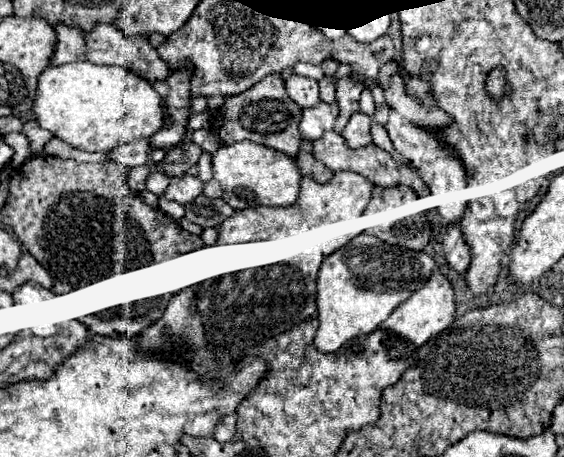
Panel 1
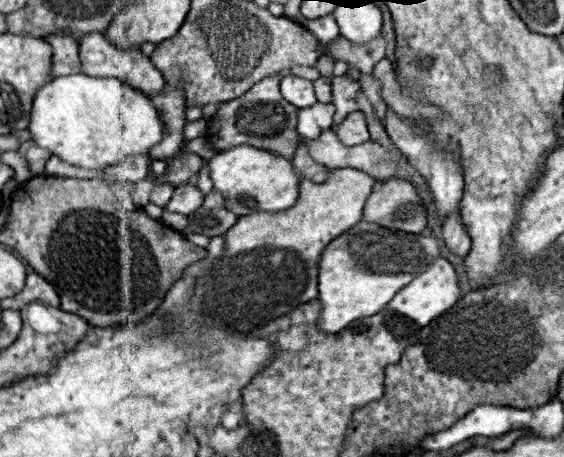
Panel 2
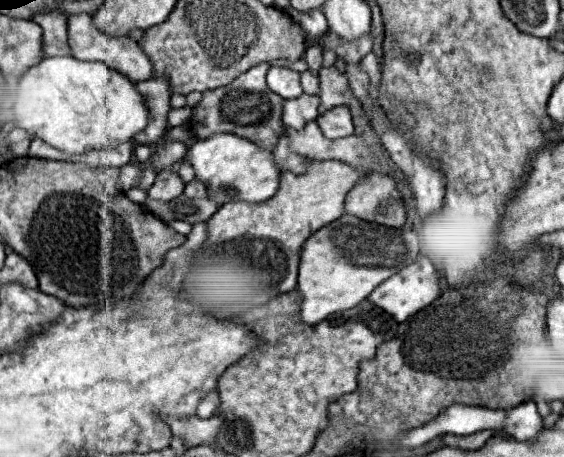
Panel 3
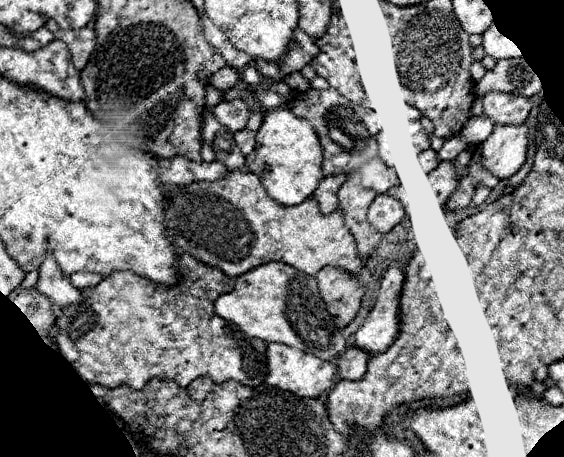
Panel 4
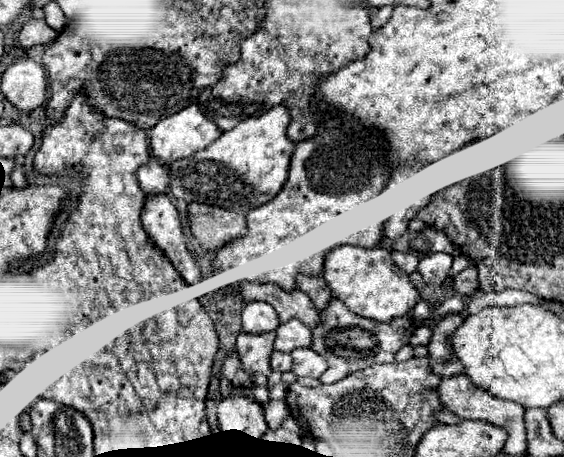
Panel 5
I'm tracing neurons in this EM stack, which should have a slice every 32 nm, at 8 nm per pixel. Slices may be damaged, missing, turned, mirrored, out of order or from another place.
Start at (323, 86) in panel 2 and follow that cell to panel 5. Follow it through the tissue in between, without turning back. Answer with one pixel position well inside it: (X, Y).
(281, 361)

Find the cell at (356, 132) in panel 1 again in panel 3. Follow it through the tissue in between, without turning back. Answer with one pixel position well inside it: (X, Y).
(337, 123)

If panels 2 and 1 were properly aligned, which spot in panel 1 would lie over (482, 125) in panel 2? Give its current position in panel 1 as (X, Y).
(484, 134)

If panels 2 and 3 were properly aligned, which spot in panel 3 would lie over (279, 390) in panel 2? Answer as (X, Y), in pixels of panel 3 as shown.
(254, 380)

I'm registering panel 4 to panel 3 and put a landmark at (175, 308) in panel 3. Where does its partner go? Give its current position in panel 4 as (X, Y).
(142, 194)

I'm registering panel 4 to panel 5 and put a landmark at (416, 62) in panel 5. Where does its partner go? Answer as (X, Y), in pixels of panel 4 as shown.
(99, 227)

